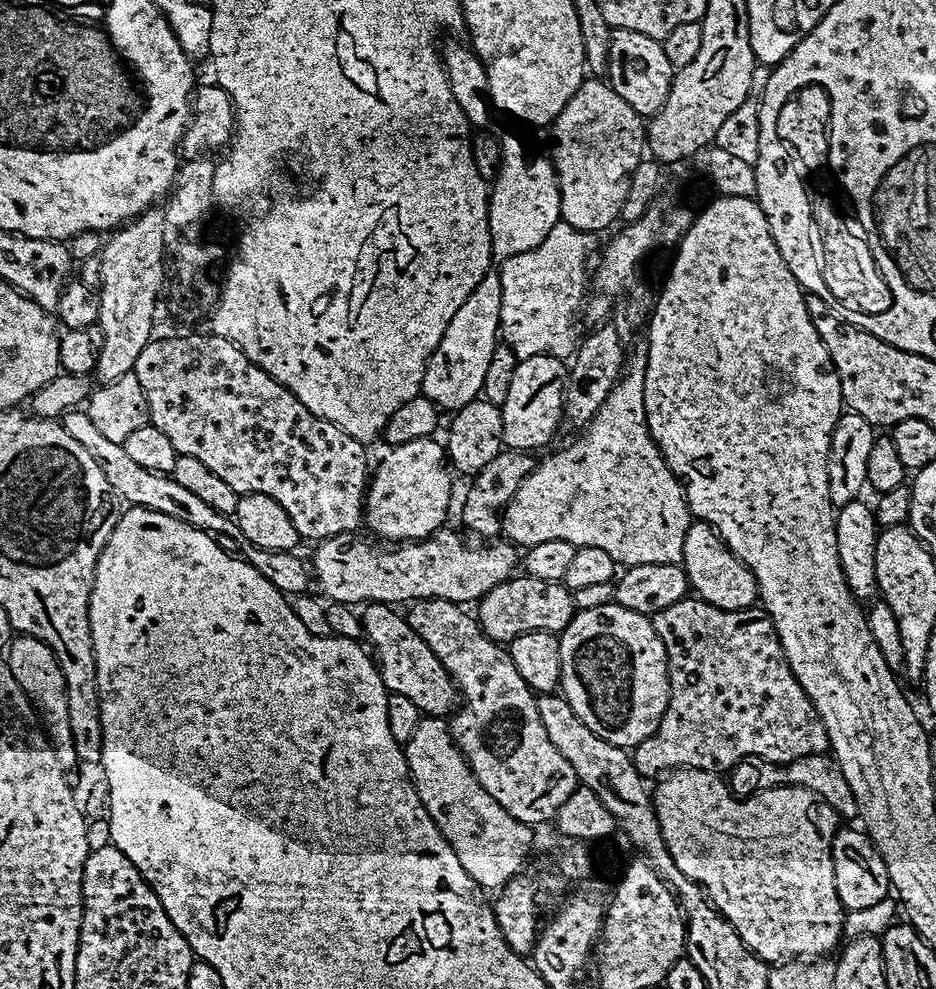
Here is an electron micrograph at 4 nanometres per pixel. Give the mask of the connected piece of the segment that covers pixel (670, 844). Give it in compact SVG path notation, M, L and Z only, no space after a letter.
M697 768L671 769L667 774L661 775L656 782L656 789L653 787L650 792L652 805L656 810L662 838L665 839L665 844L673 856L674 862L686 878L700 885L713 908L716 908L728 920L730 926L737 931L739 938L754 955L759 956L765 962L784 962L789 958L820 958L816 956L830 951L832 947L835 949L841 943L840 927L844 924L846 910L840 905L838 892L834 886L832 854L826 847L826 836L824 840L824 832L820 829L822 805L813 792L795 786L779 786L763 789L748 799L740 799L733 796L727 783L717 773L698 770Z

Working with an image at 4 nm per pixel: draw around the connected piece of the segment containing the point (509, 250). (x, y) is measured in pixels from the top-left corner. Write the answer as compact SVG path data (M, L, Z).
M510 137L508 144L504 142L500 145L500 164L490 184L486 207L493 257L503 258L534 250L534 246L538 246L538 242L542 242L542 238L546 238L546 234L550 234L550 230L554 230L554 226L562 220L556 169L531 164L519 138Z

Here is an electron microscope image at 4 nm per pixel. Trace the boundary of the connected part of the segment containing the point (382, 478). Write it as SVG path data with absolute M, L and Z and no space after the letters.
M436 438L407 440L404 444L395 445L388 453L380 460L380 465L375 465L374 471L371 473L370 479L367 481L366 492L366 524L372 527L372 532L376 536L385 536L383 538L388 542L407 542L407 541L419 541L426 539L433 532L445 527L446 521L444 520L448 516L448 503L452 500L452 476L449 465L446 463L446 448L443 443L440 444L436 441Z

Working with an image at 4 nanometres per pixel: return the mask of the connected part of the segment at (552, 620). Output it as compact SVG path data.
M527 574L511 576L496 584L480 598L476 608L476 617L484 635L499 644L507 644L523 633L538 631L558 634L576 613L575 597L563 583L548 583Z

